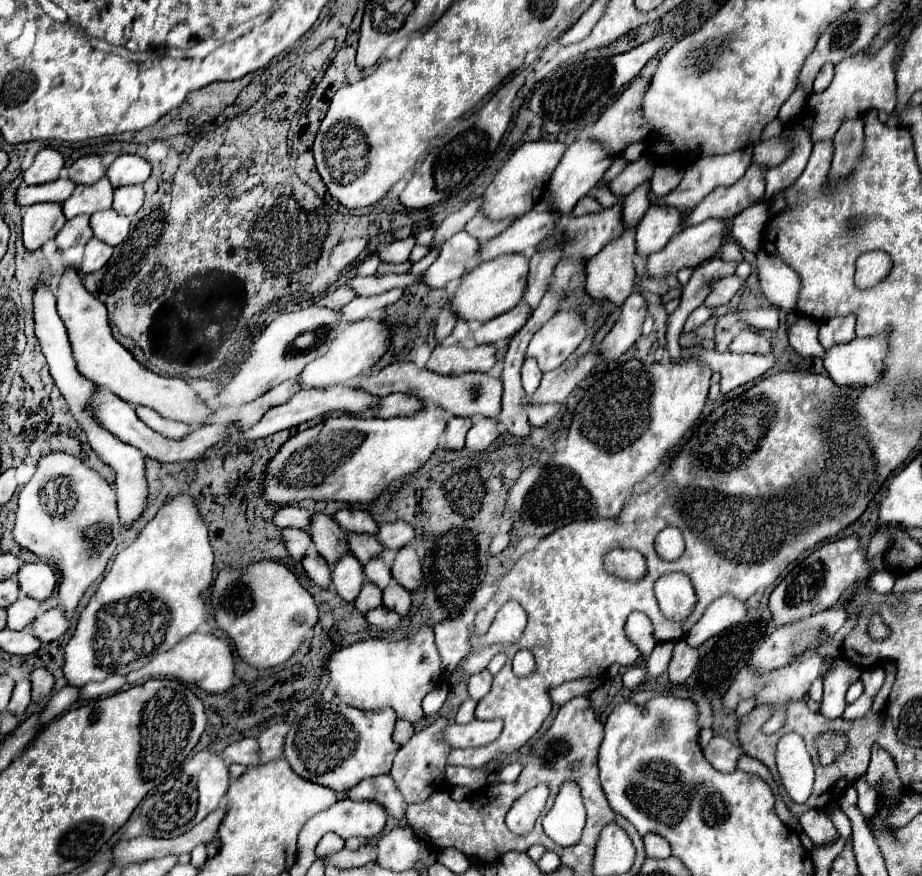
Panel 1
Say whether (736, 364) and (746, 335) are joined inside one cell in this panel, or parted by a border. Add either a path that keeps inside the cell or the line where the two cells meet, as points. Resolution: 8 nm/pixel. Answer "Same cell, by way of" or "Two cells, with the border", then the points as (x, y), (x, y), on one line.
Two cells, with the border (728, 350), (731, 351), (731, 353), (736, 354), (765, 354), (772, 352)

